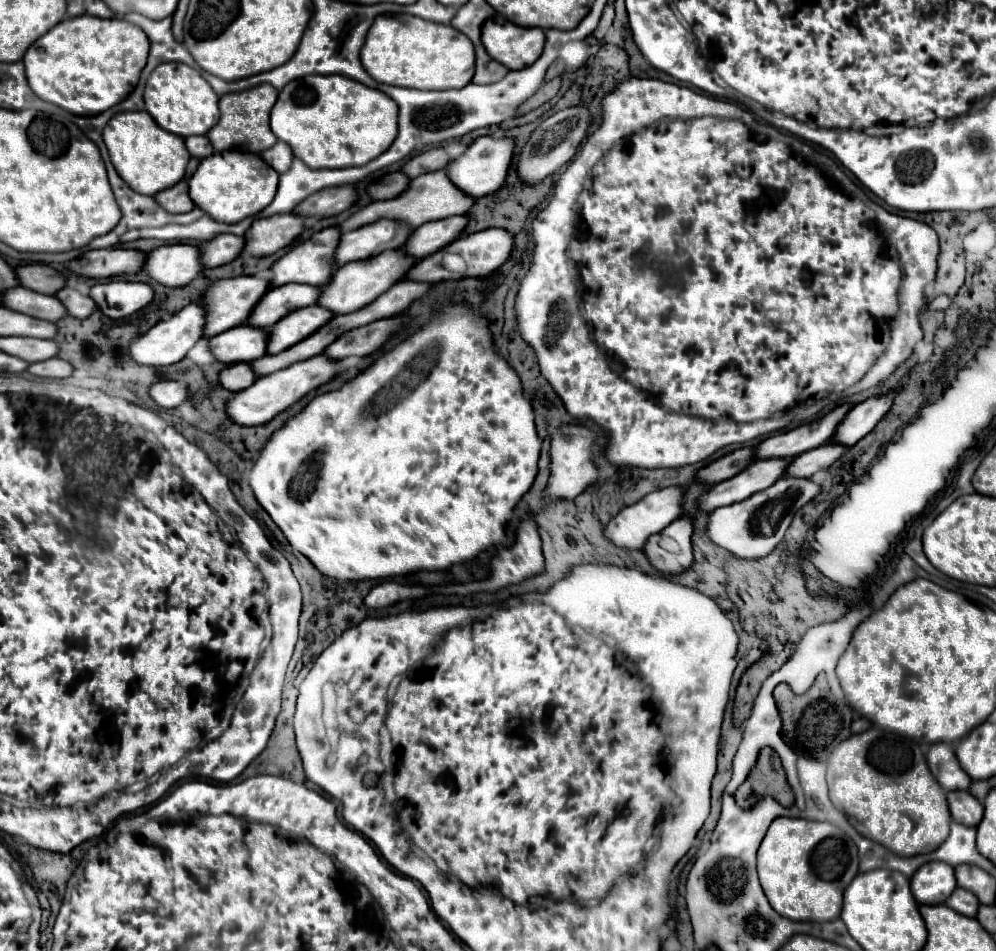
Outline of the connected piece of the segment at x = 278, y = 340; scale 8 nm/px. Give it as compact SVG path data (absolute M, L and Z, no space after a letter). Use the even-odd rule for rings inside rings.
M308 306L294 310L286 318L282 318L276 326L268 328L270 332L270 350L268 354L278 354L296 342L302 342L316 330L320 330L324 324L328 324L336 314L332 310L326 310L322 306Z

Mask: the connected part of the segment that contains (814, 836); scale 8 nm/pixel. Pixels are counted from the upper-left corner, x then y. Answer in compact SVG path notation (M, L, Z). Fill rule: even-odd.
M776 818L760 848L758 876L770 906L796 922L830 922L840 916L842 894L858 874L856 844L834 824L802 818Z

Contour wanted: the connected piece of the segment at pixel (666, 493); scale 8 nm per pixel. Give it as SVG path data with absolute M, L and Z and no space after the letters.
M670 486L664 490L650 492L640 502L624 508L616 518L612 518L608 522L604 534L608 540L618 544L620 548L644 548L644 544L648 542L648 538L652 534L658 534L660 530L664 530L668 524L672 524L674 520L678 520L684 514L682 506L684 506L684 488L682 486Z

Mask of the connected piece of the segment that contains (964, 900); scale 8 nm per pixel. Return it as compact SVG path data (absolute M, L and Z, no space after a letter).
M956 888L956 890L950 894L950 898L946 900L946 906L952 908L952 910L956 910L956 912L962 914L962 916L974 916L974 914L978 912L980 902L978 902L978 898L974 898L974 894L970 894L968 890Z

